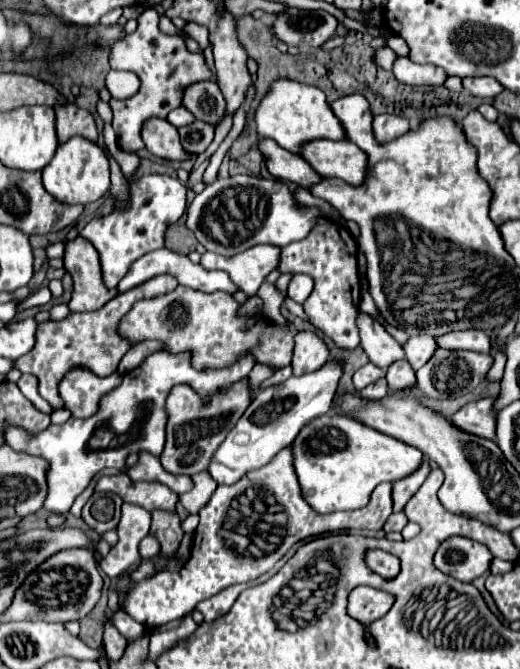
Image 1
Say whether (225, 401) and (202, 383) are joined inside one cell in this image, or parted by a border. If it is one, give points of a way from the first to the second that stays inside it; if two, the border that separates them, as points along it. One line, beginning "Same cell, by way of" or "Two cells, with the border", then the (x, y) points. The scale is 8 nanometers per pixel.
Two cells, with the border (167, 400), (172, 388), (185, 384), (191, 386), (200, 395), (204, 404), (208, 405), (217, 393), (228, 391), (234, 384), (247, 378)

